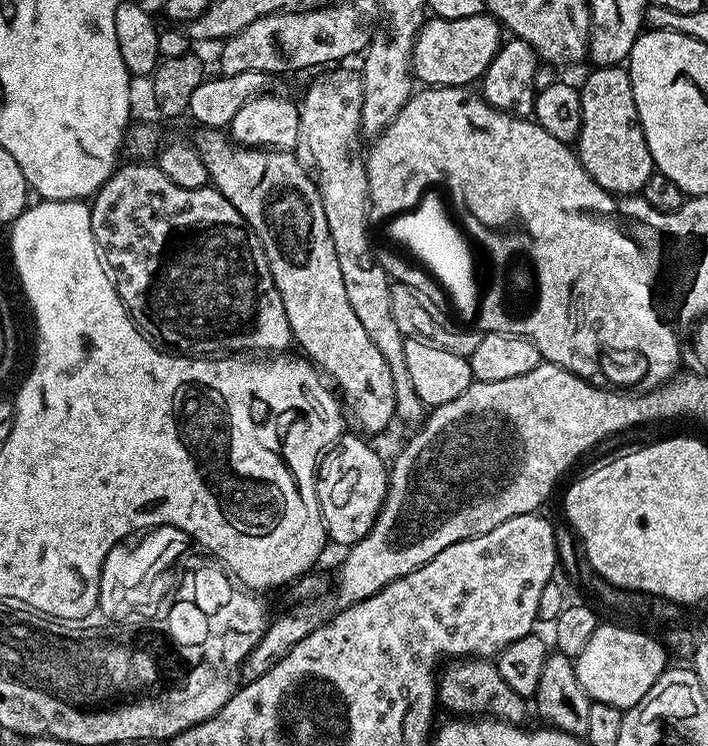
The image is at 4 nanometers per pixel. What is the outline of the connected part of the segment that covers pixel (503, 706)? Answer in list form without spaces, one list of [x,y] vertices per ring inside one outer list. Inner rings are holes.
[[[452,658],[439,669],[436,693],[441,705],[444,704],[464,718],[495,718],[517,726],[525,723],[528,708],[525,697],[514,694],[506,683],[506,678],[488,658]]]

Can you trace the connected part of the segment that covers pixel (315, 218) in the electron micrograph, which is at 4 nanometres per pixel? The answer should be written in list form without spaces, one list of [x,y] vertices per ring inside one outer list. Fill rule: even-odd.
[[[205,128],[199,134],[201,136],[194,140],[194,145],[205,163],[209,181],[234,206],[234,210],[242,214],[244,221],[255,232],[256,239],[262,242],[274,286],[278,286],[278,294],[286,306],[286,320],[290,322],[295,343],[300,343],[299,351],[335,385],[351,419],[353,416],[368,432],[382,431],[388,423],[393,423],[396,414],[394,378],[390,374],[390,366],[386,366],[386,358],[382,358],[378,346],[370,342],[370,334],[366,334],[362,322],[358,322],[350,306],[350,298],[346,298],[346,282],[342,282],[338,254],[330,238],[326,210],[315,182],[300,165],[295,151],[241,146],[229,139],[223,131],[214,128]]]

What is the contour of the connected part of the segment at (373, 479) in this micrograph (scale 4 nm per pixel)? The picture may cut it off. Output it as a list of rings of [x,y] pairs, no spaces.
[[[346,432],[337,440],[337,444],[321,457],[317,465],[315,493],[318,494],[319,510],[323,516],[325,533],[334,543],[349,548],[361,541],[371,530],[384,505],[385,494],[388,493],[389,467],[381,456],[360,437]]]

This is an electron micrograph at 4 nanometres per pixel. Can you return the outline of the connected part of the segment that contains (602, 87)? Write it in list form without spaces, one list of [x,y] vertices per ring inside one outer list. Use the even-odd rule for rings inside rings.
[[[596,66],[593,72],[579,85],[580,101],[582,102],[582,126],[576,138],[574,151],[586,174],[602,186],[602,190],[611,192],[613,197],[635,196],[643,193],[646,182],[652,176],[654,165],[644,131],[638,118],[638,110],[634,102],[634,90],[630,82],[630,74],[624,66]]]

